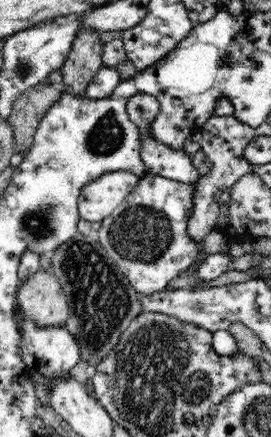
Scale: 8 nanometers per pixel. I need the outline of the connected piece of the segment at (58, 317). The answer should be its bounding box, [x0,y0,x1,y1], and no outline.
[16,269,70,329]

